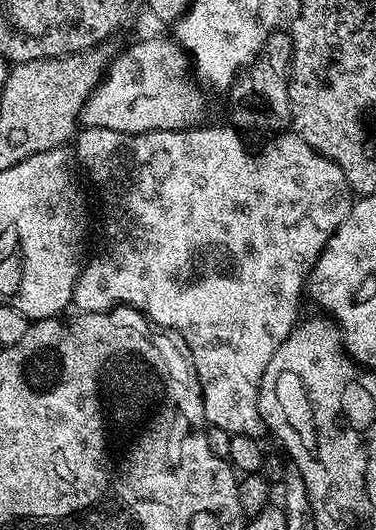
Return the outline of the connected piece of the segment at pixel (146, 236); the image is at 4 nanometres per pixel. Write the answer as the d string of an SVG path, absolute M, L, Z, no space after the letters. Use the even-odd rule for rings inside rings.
M196 126L194 128L184 128L174 134L164 135L162 138L136 138L130 132L118 132L117 130L109 130L108 128L83 128L78 133L77 139L74 141L73 150L77 155L78 163L83 164L83 168L87 171L87 176L93 183L99 187L99 196L103 199L103 204L107 207L108 224L104 226L103 232L107 237L103 240L103 249L92 258L91 261L82 265L79 277L75 283L73 290L72 305L79 312L109 312L113 308L126 306L136 308L138 312L148 316L152 325L163 328L172 328L170 331L174 335L179 336L187 343L187 355L191 361L191 365L195 367L195 373L199 379L199 385L203 391L203 419L212 428L220 428L226 432L236 436L254 436L256 438L264 435L263 419L261 418L261 410L259 409L259 387L261 386L261 378L265 374L265 366L269 366L269 358L273 358L273 354L277 354L277 346L281 346L281 342L285 342L285 338L290 334L295 325L300 323L301 316L298 316L299 303L305 300L305 289L309 277L314 273L315 263L319 261L319 256L323 252L323 247L329 242L331 235L337 230L337 226L341 226L341 222L345 222L345 218L349 214L353 203L353 193L349 182L345 178L345 174L341 174L341 166L334 164L329 158L325 158L317 150L313 150L313 146L309 146L309 142L305 142L293 130L284 130L278 134L272 135L271 140L264 146L260 152L251 153L247 149L247 144L242 135L234 127L226 126L227 128L203 128L204 126Z

